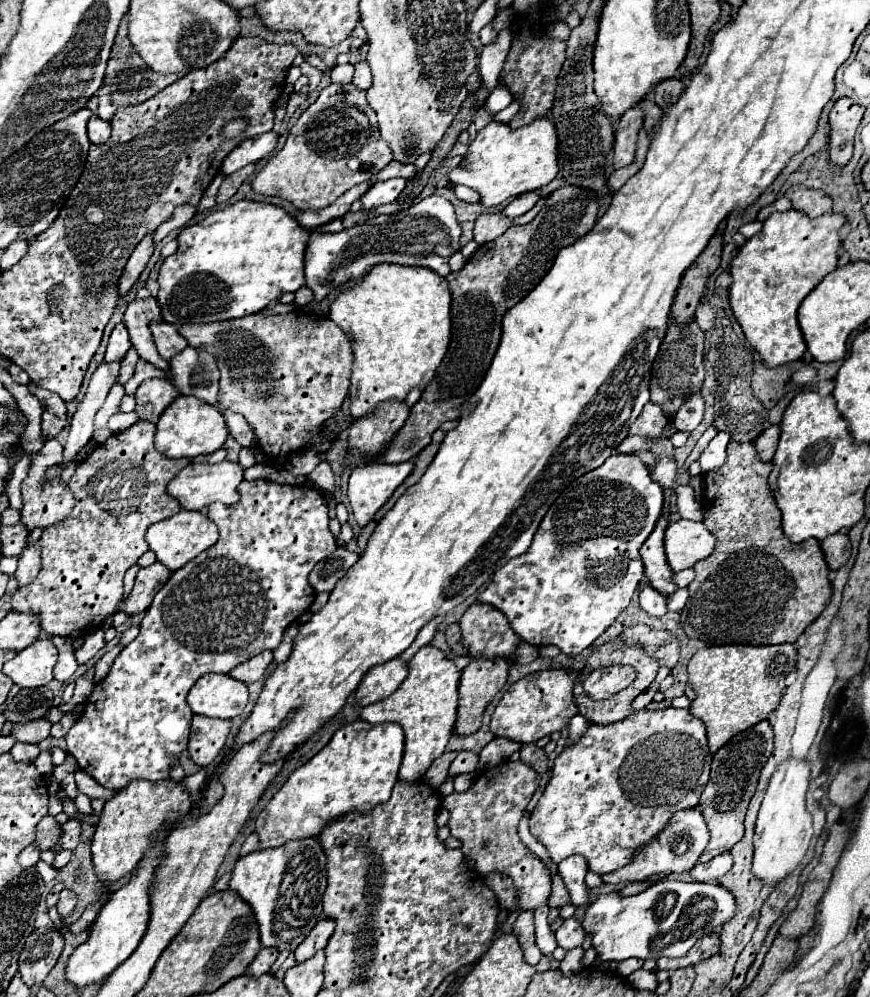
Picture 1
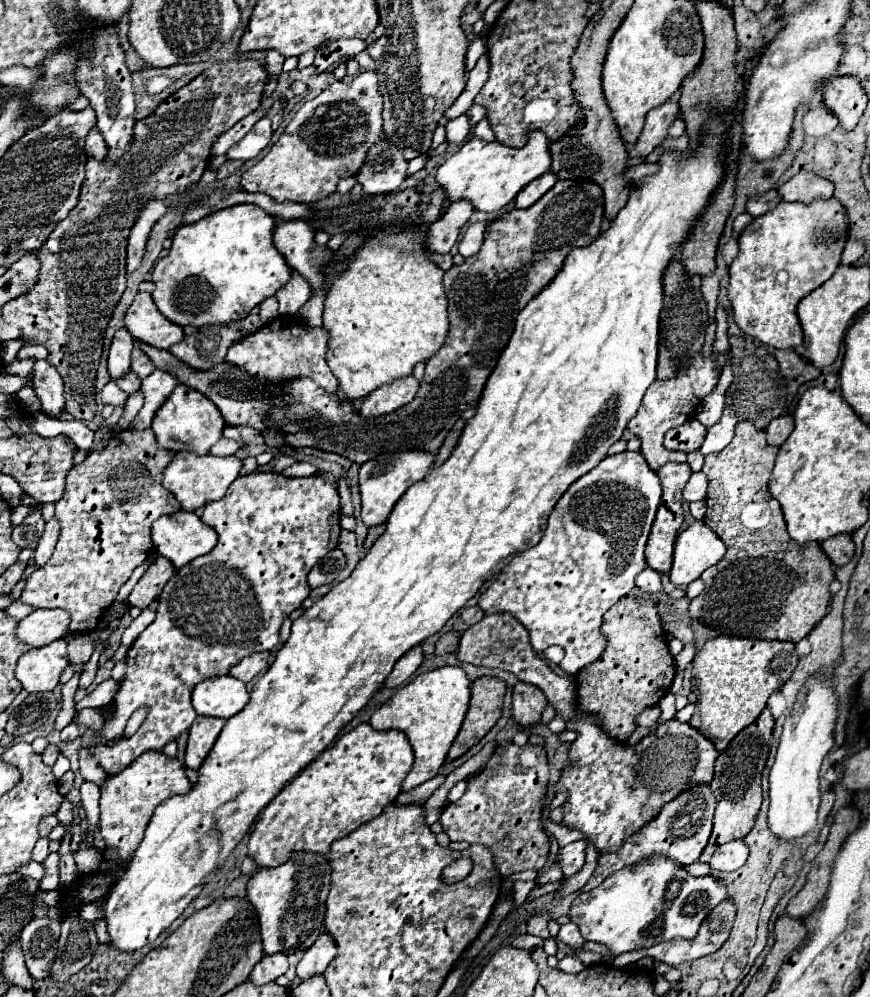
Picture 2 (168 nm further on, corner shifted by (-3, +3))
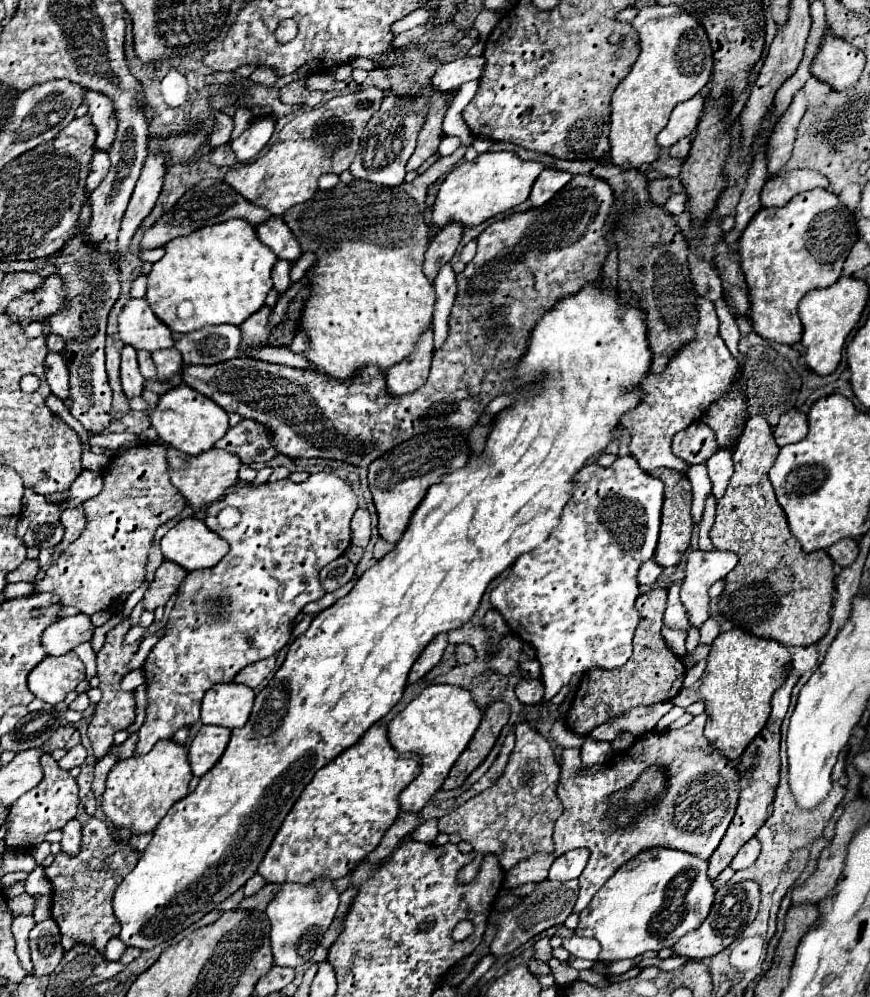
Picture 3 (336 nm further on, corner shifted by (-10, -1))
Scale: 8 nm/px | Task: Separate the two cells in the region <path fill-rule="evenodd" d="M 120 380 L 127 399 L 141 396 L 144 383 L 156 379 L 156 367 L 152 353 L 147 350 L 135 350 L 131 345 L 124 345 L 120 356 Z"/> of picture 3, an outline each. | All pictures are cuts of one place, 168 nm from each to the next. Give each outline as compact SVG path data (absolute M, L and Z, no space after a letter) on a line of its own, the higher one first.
M124 345L120 356L120 380L123 393L127 399L141 396L144 391L145 378L141 375L137 361L137 352L131 345Z
M138 350L137 361L145 381L156 379L156 367L152 360L152 353L147 352L147 350Z

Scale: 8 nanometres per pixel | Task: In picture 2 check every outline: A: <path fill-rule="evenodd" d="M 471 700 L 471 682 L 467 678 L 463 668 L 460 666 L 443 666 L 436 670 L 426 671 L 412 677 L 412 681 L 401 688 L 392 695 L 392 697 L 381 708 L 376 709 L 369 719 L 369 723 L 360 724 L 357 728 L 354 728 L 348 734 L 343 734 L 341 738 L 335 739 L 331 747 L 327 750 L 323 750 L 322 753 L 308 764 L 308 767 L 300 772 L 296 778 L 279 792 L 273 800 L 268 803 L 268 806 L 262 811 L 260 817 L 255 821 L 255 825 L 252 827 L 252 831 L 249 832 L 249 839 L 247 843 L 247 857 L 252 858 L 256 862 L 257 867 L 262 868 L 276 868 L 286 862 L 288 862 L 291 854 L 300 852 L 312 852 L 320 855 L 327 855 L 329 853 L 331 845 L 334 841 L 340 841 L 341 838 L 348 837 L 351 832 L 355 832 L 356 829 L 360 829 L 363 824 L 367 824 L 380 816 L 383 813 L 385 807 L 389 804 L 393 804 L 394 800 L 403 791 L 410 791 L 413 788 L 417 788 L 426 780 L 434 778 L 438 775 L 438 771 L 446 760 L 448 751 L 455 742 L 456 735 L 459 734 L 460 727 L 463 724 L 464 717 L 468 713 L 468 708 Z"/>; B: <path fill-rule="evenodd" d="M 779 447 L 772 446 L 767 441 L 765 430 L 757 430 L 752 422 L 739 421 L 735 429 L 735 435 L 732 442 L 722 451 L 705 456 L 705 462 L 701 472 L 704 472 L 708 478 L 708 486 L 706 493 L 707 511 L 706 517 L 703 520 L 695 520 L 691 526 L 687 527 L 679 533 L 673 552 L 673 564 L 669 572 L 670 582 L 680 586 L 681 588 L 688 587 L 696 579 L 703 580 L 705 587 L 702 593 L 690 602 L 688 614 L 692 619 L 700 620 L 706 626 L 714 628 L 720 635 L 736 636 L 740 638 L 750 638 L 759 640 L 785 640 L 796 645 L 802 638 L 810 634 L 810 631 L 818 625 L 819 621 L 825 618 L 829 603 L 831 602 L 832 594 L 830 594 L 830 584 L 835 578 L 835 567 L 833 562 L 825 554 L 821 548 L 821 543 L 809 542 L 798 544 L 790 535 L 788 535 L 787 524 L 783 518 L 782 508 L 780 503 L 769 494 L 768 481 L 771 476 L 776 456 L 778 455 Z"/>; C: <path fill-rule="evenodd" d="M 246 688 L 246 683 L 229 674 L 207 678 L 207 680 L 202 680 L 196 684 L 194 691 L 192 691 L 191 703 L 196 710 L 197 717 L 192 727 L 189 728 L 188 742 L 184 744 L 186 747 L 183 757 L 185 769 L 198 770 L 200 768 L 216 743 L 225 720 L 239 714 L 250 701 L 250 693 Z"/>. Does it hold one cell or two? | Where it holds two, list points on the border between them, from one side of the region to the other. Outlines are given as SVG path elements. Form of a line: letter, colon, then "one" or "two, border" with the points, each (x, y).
A: two, border (368, 723), (379, 730), (397, 729), (407, 738), (414, 758), (401, 784), (403, 790)
B: two, border (703, 520), (721, 540), (726, 550), (725, 554), (718, 561), (699, 576), (700, 578)
C: two, border (197, 715), (219, 717), (224, 720)

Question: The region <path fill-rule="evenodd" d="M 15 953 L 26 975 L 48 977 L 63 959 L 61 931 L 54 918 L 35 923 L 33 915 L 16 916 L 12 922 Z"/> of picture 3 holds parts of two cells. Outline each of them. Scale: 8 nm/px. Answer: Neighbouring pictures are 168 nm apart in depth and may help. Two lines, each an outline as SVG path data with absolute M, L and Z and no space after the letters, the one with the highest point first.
M33 915L16 916L12 922L12 932L16 940L15 953L18 956L19 964L22 966L24 973L31 976L33 974L33 964L30 957L29 934L36 923Z
M54 918L36 923L29 934L30 957L33 976L48 977L63 959L65 950L61 945L61 931Z

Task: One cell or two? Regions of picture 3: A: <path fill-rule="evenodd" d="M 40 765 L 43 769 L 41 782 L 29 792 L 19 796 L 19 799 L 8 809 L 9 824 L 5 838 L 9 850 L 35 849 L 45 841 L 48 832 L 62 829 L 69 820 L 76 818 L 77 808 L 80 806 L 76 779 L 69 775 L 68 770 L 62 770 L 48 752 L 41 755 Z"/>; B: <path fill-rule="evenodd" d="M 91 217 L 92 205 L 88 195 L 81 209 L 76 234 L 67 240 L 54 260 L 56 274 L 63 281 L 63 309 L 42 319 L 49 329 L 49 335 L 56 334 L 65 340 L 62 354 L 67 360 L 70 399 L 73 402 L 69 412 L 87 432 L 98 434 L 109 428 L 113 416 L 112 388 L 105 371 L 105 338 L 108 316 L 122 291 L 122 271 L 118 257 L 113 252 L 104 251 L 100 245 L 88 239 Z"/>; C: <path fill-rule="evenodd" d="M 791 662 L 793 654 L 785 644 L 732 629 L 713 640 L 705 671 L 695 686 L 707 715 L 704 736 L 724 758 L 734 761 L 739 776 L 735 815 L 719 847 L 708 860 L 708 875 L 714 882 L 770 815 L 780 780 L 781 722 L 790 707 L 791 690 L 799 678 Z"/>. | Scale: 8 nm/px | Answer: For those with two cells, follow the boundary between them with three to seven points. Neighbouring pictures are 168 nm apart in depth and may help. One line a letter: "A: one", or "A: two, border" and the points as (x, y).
A: one
B: one
C: two, border (794, 671), (772, 693), (770, 700), (771, 709), (764, 726), (734, 761)

